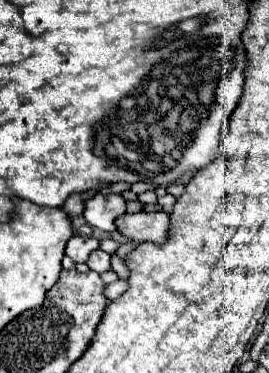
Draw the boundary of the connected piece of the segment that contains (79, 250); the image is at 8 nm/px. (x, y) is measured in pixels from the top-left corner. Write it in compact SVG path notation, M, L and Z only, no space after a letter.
M74 235L70 237L68 245L66 245L66 255L74 261L74 263L86 263L88 255L98 249L98 239L96 237L82 237L82 235Z

